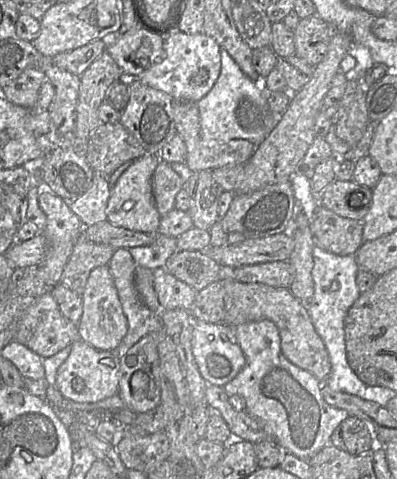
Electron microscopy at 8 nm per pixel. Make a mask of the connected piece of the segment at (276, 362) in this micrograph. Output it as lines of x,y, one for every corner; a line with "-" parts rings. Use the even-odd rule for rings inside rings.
261,320
261,321
253,321
246,322
233,327
233,331
238,340
238,343
245,355
246,364
244,368
239,372
239,374
229,383
227,383
223,388
228,396
238,396
242,397
246,402
245,411
251,415
257,422
260,424
265,433
269,436
271,441
273,441
278,447
280,447
283,451
289,452
296,457
307,460
312,457
315,453
320,451
323,447
330,443
330,438
334,430
337,426
350,415
346,410
335,408
326,403
322,396
322,382
319,381
314,375
311,373
297,367
293,363
291,363
282,353
281,351
281,340
278,328
276,325
270,320

